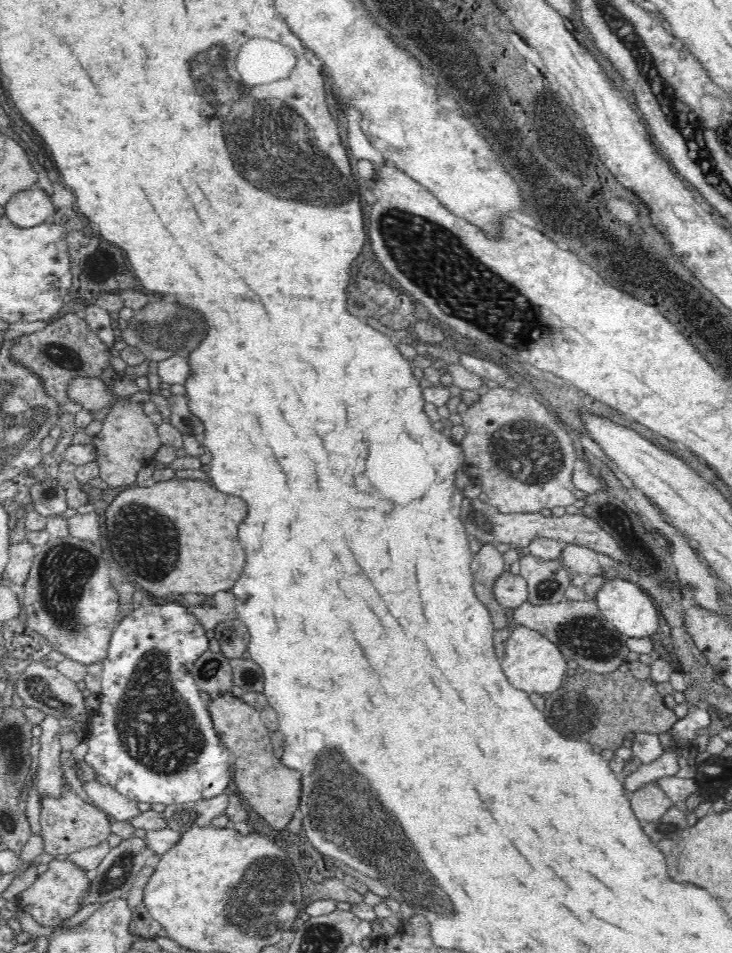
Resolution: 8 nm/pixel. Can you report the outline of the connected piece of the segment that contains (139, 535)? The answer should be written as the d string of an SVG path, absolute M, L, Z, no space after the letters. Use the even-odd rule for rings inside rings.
M174 478L166 482L154 482L150 487L131 484L106 506L106 538L100 539L100 544L102 548L110 549L111 559L116 560L113 564L128 581L140 584L154 596L170 598L171 591L177 591L178 598L187 592L214 594L218 590L230 590L242 572L244 550L236 540L236 526L244 514L246 506L242 500L217 490L209 481Z

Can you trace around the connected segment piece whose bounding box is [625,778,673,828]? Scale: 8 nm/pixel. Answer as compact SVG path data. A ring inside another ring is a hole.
M658 778L640 786L634 792L625 794L636 818L648 828L654 825L658 818L665 813L665 810L673 805L659 785Z

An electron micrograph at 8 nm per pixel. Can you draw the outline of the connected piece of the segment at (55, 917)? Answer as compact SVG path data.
M55 856L43 857L48 868L38 874L38 878L20 892L18 909L27 912L43 927L54 927L72 918L88 903L88 893L92 886L94 873L86 872L86 868L70 859L57 860Z

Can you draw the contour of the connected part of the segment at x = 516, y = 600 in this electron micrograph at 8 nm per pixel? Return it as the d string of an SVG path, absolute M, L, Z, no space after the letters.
M503 571L494 576L494 582L489 589L492 599L502 607L516 609L527 601L527 580L511 571Z

